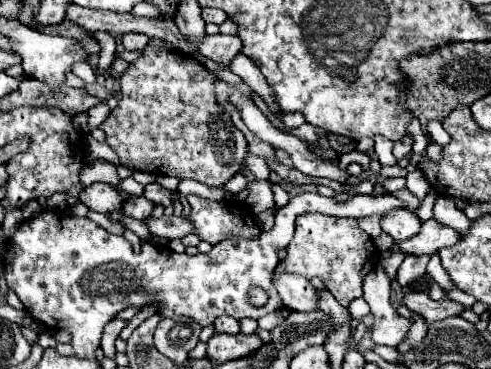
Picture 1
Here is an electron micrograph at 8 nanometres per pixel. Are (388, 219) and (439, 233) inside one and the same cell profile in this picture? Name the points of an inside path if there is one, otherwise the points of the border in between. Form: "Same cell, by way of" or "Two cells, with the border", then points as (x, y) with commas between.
Two cells, with the border (397, 244), (399, 242), (411, 239), (413, 236), (416, 236), (416, 233), (419, 233), (421, 231), (422, 223)

